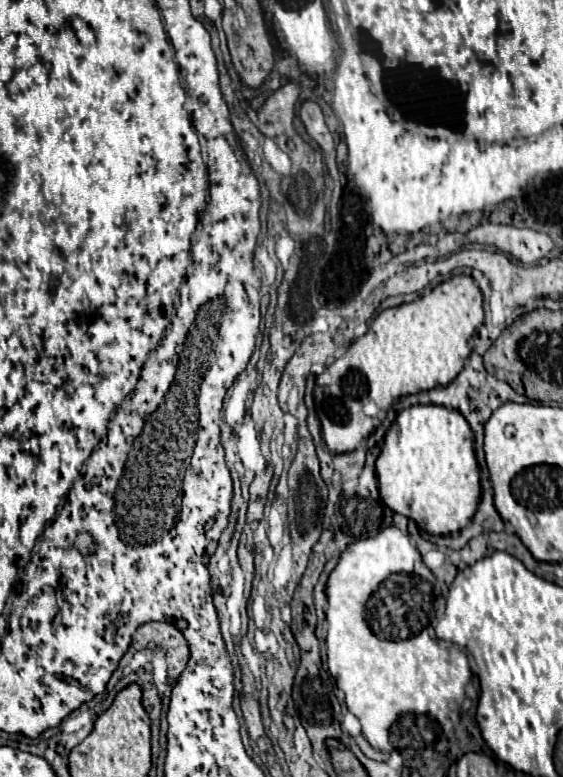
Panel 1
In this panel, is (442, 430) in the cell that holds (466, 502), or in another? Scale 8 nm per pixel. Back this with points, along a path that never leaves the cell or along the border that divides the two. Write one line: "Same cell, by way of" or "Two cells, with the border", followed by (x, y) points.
Same cell, by way of (447, 471)

